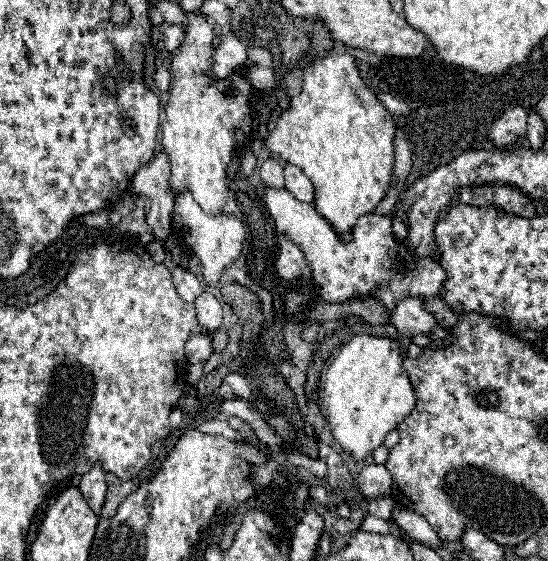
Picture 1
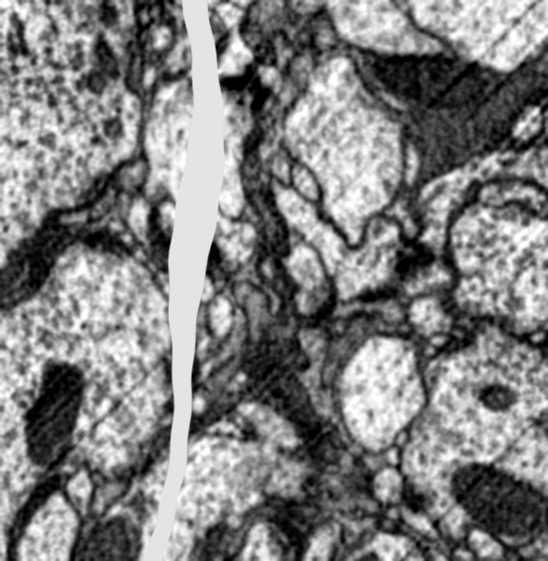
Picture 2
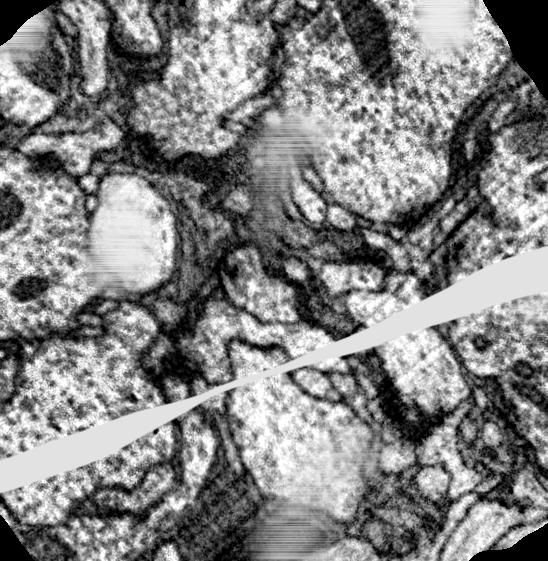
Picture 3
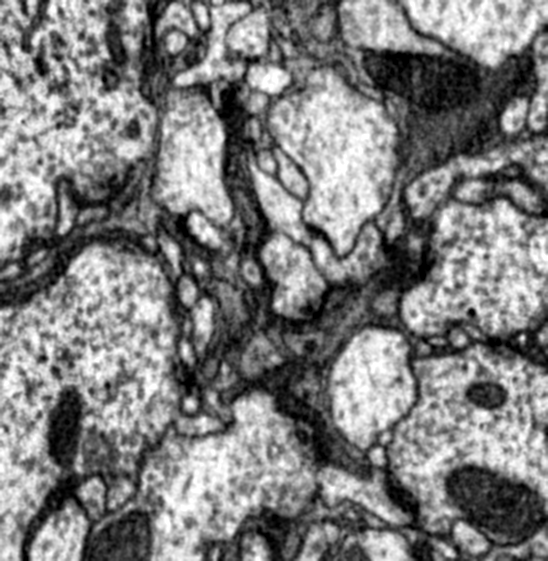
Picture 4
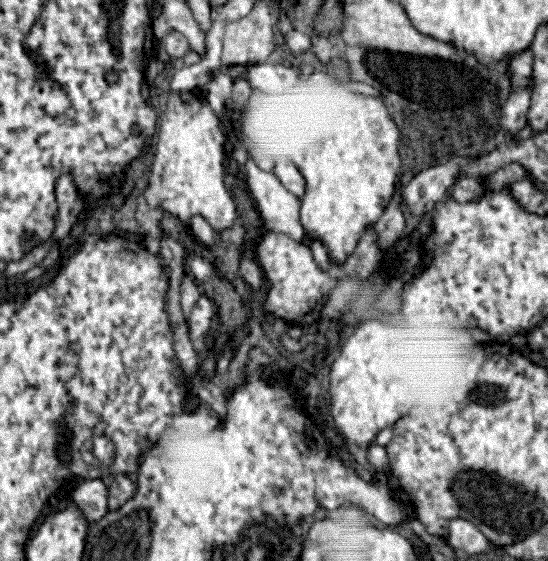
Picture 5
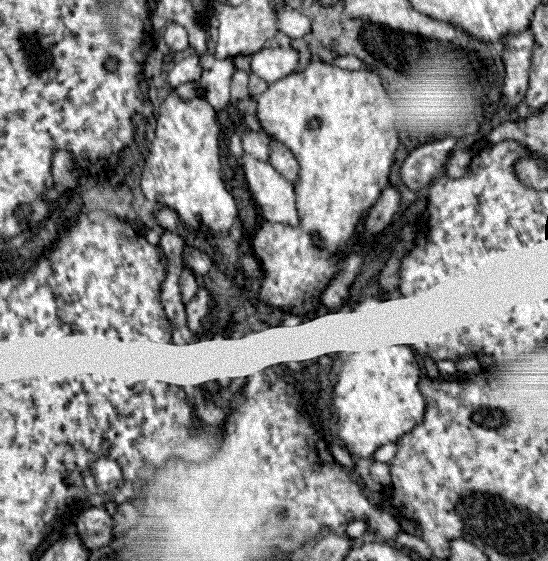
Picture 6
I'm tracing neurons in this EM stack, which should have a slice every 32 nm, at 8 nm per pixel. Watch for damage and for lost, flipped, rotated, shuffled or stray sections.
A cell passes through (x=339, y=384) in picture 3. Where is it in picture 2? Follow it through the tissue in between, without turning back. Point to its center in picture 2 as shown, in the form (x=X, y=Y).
(x=281, y=169)

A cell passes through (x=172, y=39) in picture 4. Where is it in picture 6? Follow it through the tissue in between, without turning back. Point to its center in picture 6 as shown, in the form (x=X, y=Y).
(x=176, y=36)

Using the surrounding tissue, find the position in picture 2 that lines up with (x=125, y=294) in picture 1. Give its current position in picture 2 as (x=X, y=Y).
(x=110, y=294)

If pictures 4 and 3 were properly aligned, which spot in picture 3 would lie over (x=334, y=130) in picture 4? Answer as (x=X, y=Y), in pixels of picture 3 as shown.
(x=311, y=455)

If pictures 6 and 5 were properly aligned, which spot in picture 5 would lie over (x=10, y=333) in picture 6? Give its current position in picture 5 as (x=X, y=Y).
(x=13, y=351)

